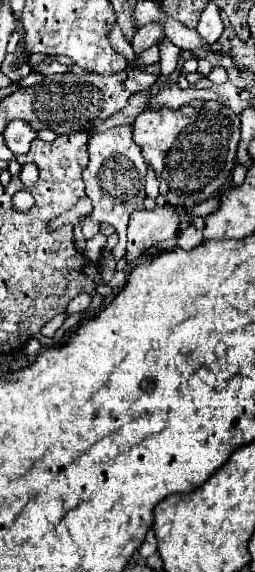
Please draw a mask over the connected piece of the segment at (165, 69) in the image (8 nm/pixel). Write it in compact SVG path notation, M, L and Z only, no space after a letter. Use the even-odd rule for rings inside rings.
M165 38L160 46L160 57L163 57L161 60L161 76L169 76L175 72L177 64L179 64L179 56L181 56L181 50Z

